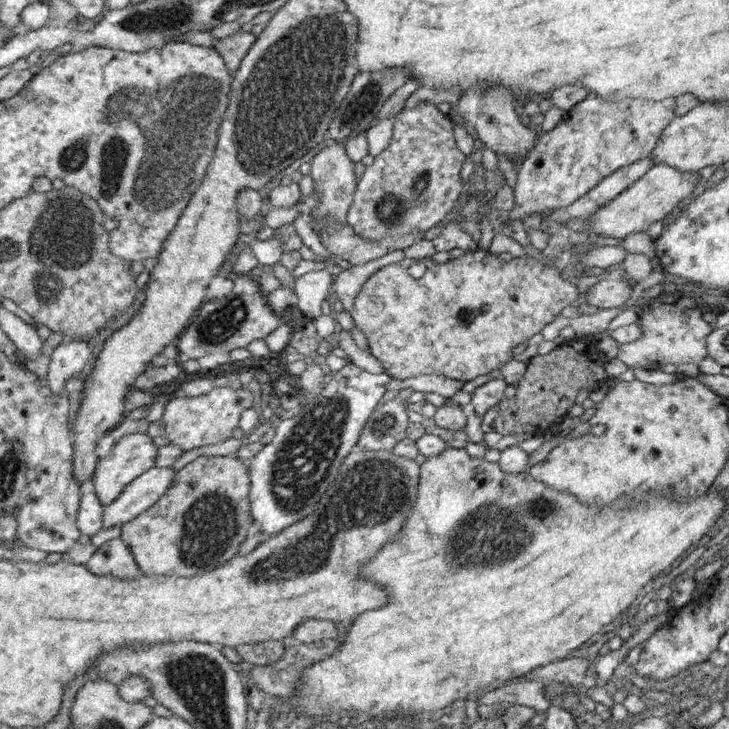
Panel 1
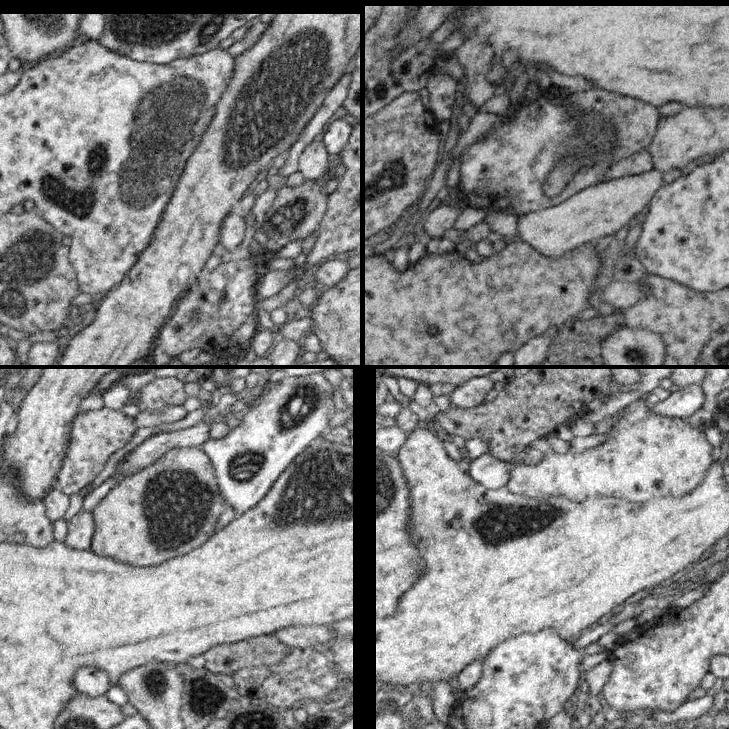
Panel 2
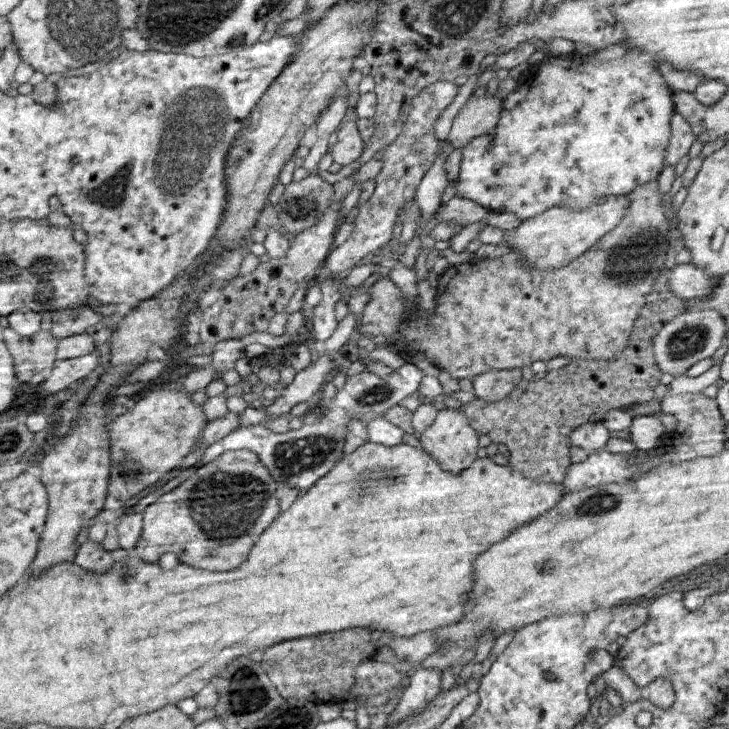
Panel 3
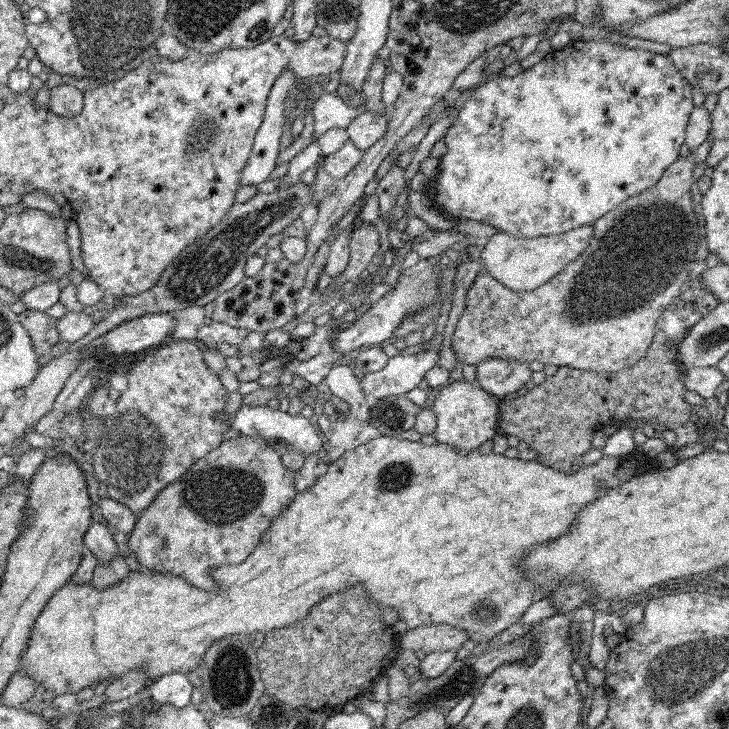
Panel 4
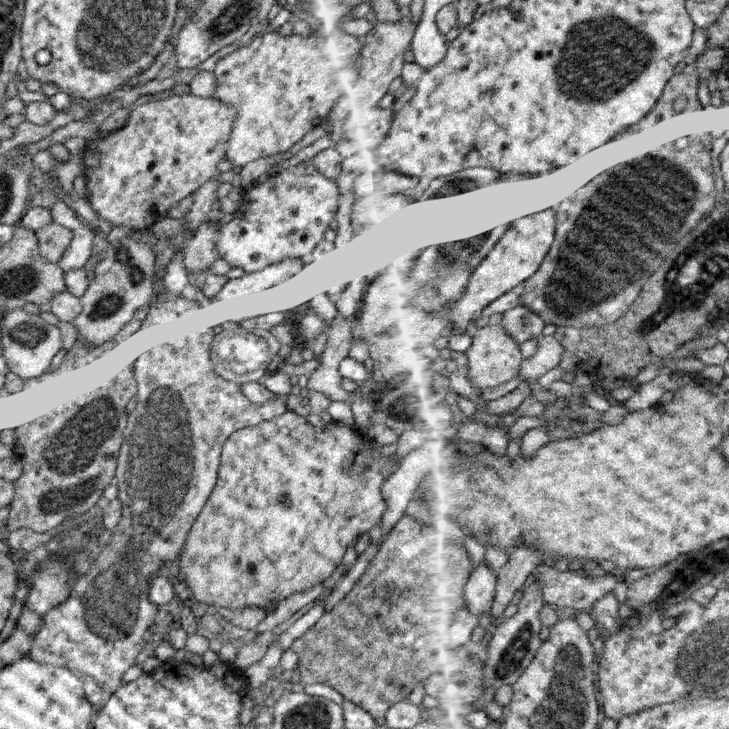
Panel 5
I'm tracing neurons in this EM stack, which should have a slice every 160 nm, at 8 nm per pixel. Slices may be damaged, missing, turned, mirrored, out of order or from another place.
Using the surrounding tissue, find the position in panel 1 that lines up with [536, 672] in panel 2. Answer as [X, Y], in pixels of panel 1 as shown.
[554, 667]

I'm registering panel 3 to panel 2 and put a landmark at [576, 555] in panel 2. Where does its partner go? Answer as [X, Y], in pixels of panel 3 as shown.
[600, 550]

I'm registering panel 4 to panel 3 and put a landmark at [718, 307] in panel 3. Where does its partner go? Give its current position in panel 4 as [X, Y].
[722, 316]

